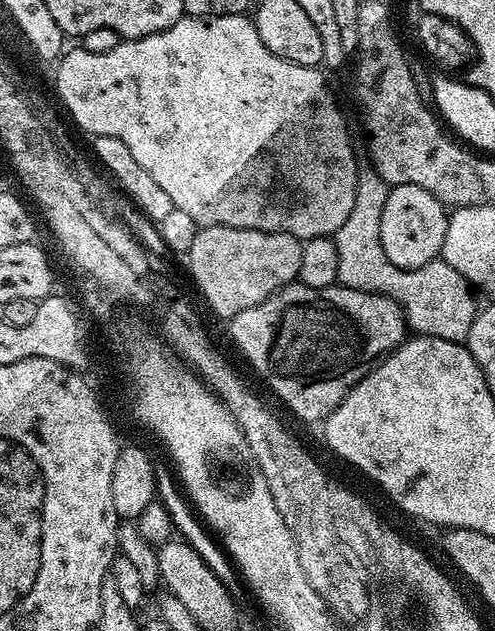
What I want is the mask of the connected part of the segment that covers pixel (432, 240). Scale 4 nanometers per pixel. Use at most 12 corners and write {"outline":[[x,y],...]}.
{"outline":[[391,186],[380,245],[411,271],[441,256],[447,208],[427,189]]}

